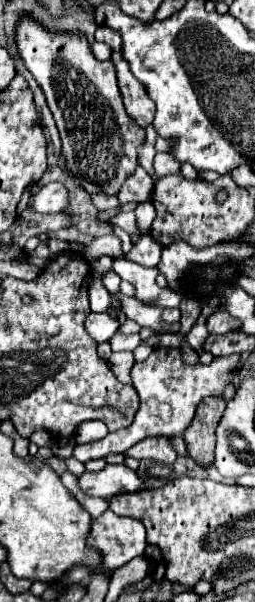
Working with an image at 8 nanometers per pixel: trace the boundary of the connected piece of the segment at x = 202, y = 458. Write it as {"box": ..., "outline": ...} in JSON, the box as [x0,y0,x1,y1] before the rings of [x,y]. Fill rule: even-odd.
{"box":[183,397,227,467],"outline":[[[223,397],[203,399],[197,407],[191,425],[183,433],[189,457],[201,467],[213,465],[213,451],[217,443],[215,431],[217,431],[217,423],[221,421],[221,415],[225,413],[225,405],[227,403]]]}

